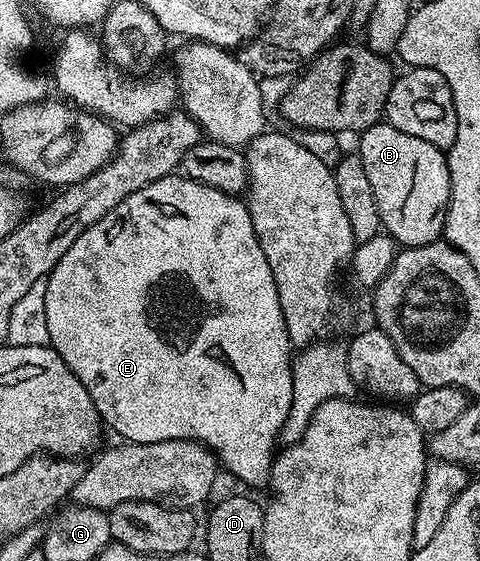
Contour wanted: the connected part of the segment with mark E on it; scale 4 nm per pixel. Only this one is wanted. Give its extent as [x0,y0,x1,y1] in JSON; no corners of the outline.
[44,173,294,488]

